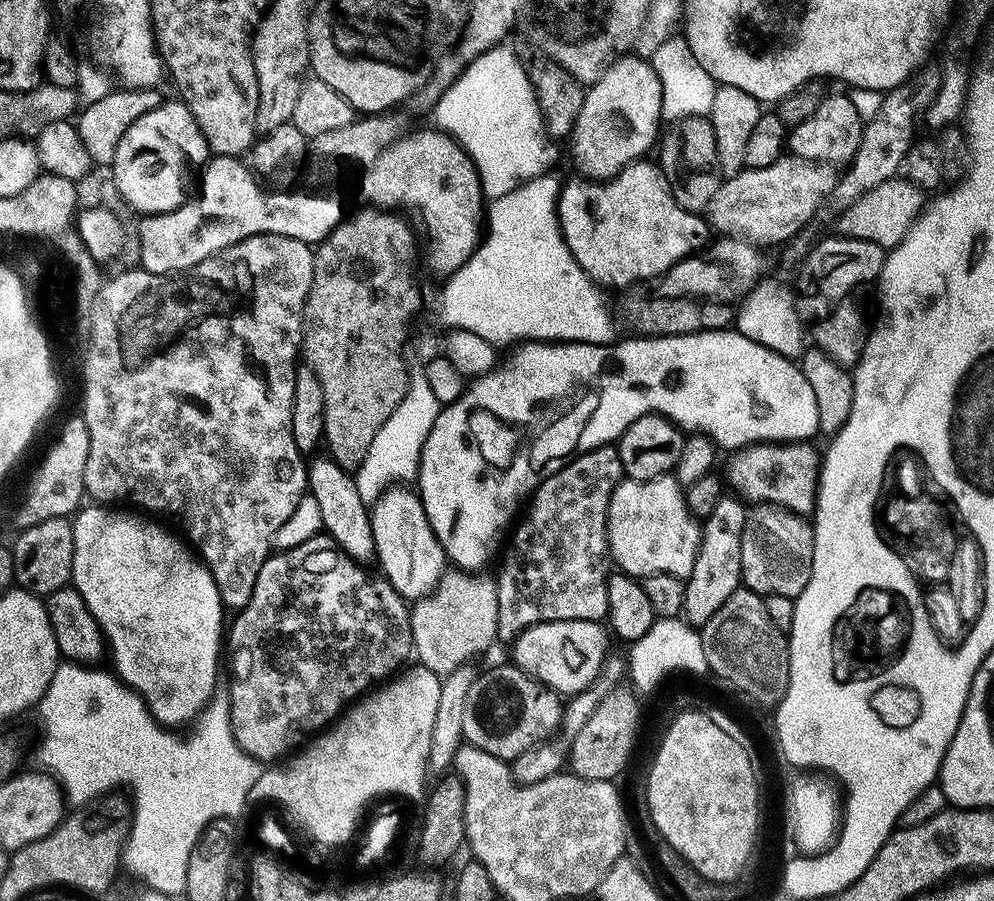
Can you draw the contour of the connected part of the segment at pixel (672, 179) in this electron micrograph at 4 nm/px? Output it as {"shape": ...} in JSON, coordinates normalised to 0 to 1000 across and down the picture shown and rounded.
{"shape":[[[709,128],[692,129],[673,142],[676,143],[667,150],[662,164],[663,184],[668,191],[668,196],[674,202],[682,229],[686,229],[691,235],[707,236],[715,230],[726,203],[718,140],[715,132]]]}

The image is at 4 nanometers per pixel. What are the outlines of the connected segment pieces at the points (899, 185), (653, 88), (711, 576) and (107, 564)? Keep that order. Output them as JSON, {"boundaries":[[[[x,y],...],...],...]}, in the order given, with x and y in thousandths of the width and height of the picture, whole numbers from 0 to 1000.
{"boundaries":[[[[902,198],[887,202],[887,206],[879,206],[852,235],[844,241],[840,256],[847,262],[863,264],[871,269],[879,269],[885,275],[896,277],[911,264],[916,256],[926,236],[932,230],[931,210],[928,210],[912,198]]],[[[628,62],[611,72],[603,89],[588,103],[588,112],[581,117],[579,143],[575,147],[575,173],[593,200],[615,200],[628,186],[641,178],[649,176],[652,168],[659,165],[665,150],[665,124],[667,122],[667,98],[663,82],[655,70],[644,62]]],[[[736,548],[725,549],[722,562],[707,574],[698,633],[688,644],[687,687],[697,695],[707,695],[746,650],[746,588],[751,572],[749,556]]],[[[93,562],[97,564],[81,563],[75,569],[72,577],[72,587],[74,588],[74,624],[72,625],[71,647],[78,655],[78,659],[82,659],[82,664],[87,668],[87,673],[91,677],[91,681],[95,684],[101,700],[104,703],[107,711],[108,723],[113,728],[112,740],[115,743],[116,749],[124,759],[134,764],[141,772],[145,774],[145,782],[149,786],[149,790],[157,798],[158,804],[162,806],[177,806],[173,804],[185,804],[193,801],[204,789],[206,782],[213,776],[217,758],[217,735],[221,728],[221,705],[226,705],[227,688],[225,693],[225,683],[227,676],[223,664],[219,659],[219,650],[215,646],[215,642],[211,637],[211,633],[205,623],[197,616],[196,612],[180,594],[172,595],[168,590],[164,580],[158,579],[153,575],[146,575],[144,572],[132,573],[131,569],[125,568],[129,566],[114,566],[109,562]]]]}

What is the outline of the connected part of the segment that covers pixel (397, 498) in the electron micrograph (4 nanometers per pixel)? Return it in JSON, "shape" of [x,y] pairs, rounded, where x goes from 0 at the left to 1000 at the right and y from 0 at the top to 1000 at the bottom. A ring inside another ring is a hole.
{"shape":[[[395,539],[376,556],[372,564],[372,580],[376,593],[377,620],[382,620],[381,634],[407,667],[418,668],[439,653],[449,634],[447,607],[441,602],[422,549],[410,539]]]}

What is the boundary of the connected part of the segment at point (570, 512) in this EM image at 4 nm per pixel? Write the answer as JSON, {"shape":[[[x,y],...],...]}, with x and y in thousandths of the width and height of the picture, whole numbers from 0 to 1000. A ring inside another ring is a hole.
{"shape":[[[620,495],[599,497],[577,506],[565,522],[553,526],[535,547],[506,609],[503,636],[498,636],[501,655],[501,695],[499,709],[517,713],[530,697],[562,688],[607,689],[612,683],[610,668],[610,640],[614,635],[612,612],[612,563],[616,545],[624,538],[628,518],[624,499]]]}

